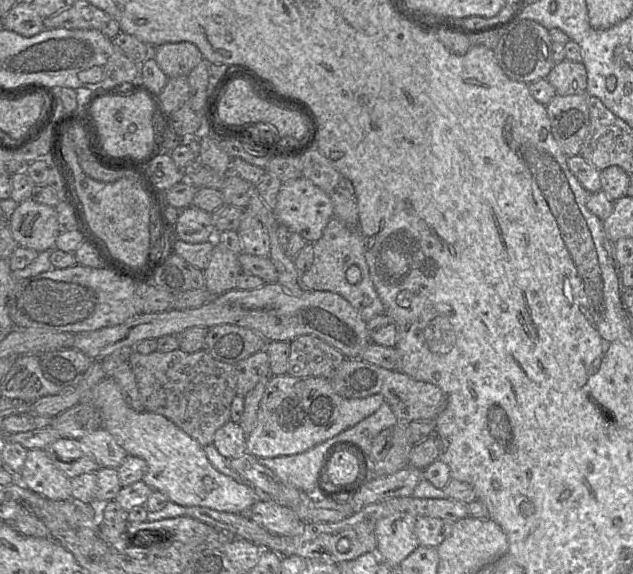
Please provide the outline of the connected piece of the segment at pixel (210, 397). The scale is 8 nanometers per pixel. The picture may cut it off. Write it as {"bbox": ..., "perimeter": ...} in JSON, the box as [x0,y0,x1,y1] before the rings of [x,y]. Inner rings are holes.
{"bbox":[127,348,237,447],"perimeter":[[[179,348],[168,352],[154,351],[150,354],[141,354],[132,350],[127,353],[127,362],[134,374],[145,411],[163,415],[198,441],[202,447],[211,445],[214,433],[230,420],[231,403],[237,395],[235,365],[214,359],[204,349],[194,353],[186,353]]]}

